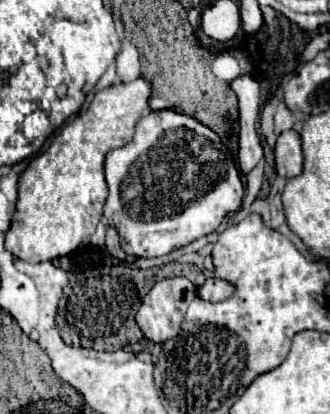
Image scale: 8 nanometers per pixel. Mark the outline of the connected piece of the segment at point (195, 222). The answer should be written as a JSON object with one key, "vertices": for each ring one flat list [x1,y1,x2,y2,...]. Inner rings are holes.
{"vertices":[[162,109,144,115,134,139,106,155,108,199,104,217,118,229,128,255,162,257,218,229,222,219,238,211,244,187,228,147,190,115]]}

